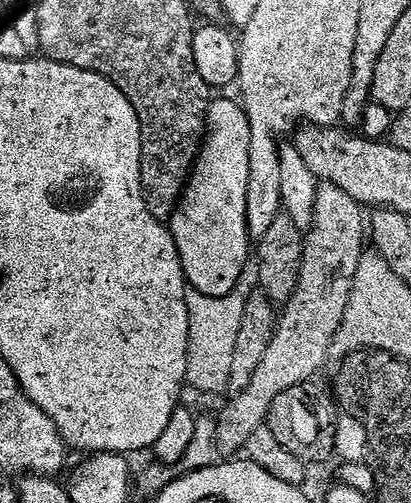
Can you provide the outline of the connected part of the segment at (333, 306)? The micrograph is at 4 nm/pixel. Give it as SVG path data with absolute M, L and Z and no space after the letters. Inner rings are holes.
M319 183L316 194L316 210L309 226L309 231L304 236L302 249L302 265L300 266L300 282L292 294L292 298L281 309L278 318L278 327L274 330L272 342L268 342L268 350L256 366L256 374L252 374L252 382L244 386L244 390L233 393L230 401L222 408L222 413L216 416L216 444L215 449L223 452L223 457L230 458L245 449L248 438L252 438L252 430L263 427L266 415L270 412L272 402L284 390L292 386L311 383L314 376L326 364L330 356L330 348L335 347L338 331L342 329L344 314L350 305L352 286L356 278L356 270L360 266L364 249L362 239L368 236L368 220L364 215L363 205L358 204L352 197L340 190L340 186Z

